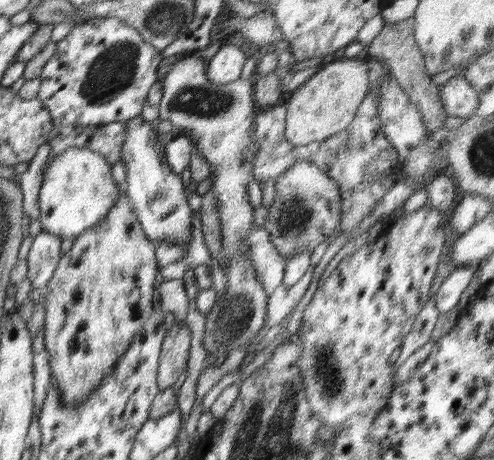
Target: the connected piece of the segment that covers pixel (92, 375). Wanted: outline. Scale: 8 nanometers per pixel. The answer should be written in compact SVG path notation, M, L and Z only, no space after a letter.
M124 192L116 199L115 205L110 208L110 212L106 214L106 218L98 222L96 226L88 228L86 232L82 232L81 235L75 237L70 250L62 254L53 277L42 288L45 302L44 342L50 358L49 364L52 380L54 380L54 383L58 387L61 403L68 406L75 405L76 403L81 403L88 395L91 395L101 385L101 380L105 379L105 376L109 375L110 371L116 369L118 360L128 350L134 335L141 330L146 319L156 310L153 305L153 294L156 290L156 276L160 270L160 266L155 257L155 248L156 242L146 238L146 235L144 235L141 225L138 223L137 216L131 210L127 194Z

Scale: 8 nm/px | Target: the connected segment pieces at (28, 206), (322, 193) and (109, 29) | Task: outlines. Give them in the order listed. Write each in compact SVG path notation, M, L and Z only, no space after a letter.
M47 143L40 146L36 155L30 162L26 172L20 174L18 183L22 191L23 213L30 218L28 235L35 237L42 232L40 226L40 206L38 206L38 196L42 185L44 166L50 156L51 147Z
M298 161L292 167L290 167L286 172L282 173L282 176L279 176L275 181L276 187L276 196L274 197L274 203L268 207L265 223L263 229L270 234L270 240L273 242L273 245L277 248L280 256L284 257L285 260L288 260L291 256L297 255L302 251L310 251L314 250L320 242L326 240L328 236L330 236L333 230L339 226L340 224L340 216L341 216L341 206L342 206L342 195L339 189L338 184L333 178L326 176L325 172L322 172L320 168L316 167L314 163L309 161Z
M114 16L94 17L83 22L81 25L77 24L66 37L55 43L54 47L56 51L42 69L39 78L41 86L37 96L37 99L42 102L42 106L48 110L52 124L58 124L58 126L74 125L75 127L91 126L94 128L95 126L104 126L110 123L125 123L136 118L136 116L140 116L142 109L147 107L150 90L158 82L158 64L160 64L163 58L161 57L161 51L148 44L143 39L142 34L135 28L132 28L128 23Z

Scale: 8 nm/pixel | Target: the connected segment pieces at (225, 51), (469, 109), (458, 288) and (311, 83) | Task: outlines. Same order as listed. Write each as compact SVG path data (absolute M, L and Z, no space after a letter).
M224 43L208 62L206 79L215 86L224 86L240 79L247 55L236 43Z
M458 74L437 88L442 109L449 116L458 113L462 119L468 119L474 115L478 107L478 94L468 81Z
M468 265L456 268L438 288L436 293L436 308L439 312L452 310L460 300L462 292L470 286L477 266Z
M362 58L334 60L297 88L286 105L285 140L291 146L322 142L352 122L369 92L369 68Z

